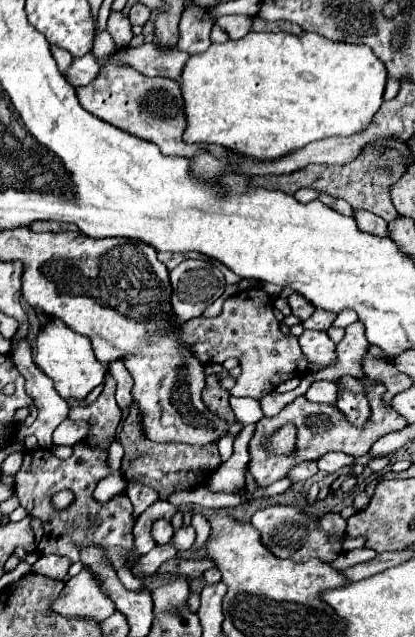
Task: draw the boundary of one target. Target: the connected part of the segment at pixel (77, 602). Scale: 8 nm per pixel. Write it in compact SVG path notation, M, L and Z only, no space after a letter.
M87 568L65 582L65 588L57 600L53 600L51 610L61 616L83 620L105 620L115 612L111 600L101 592L97 578Z

